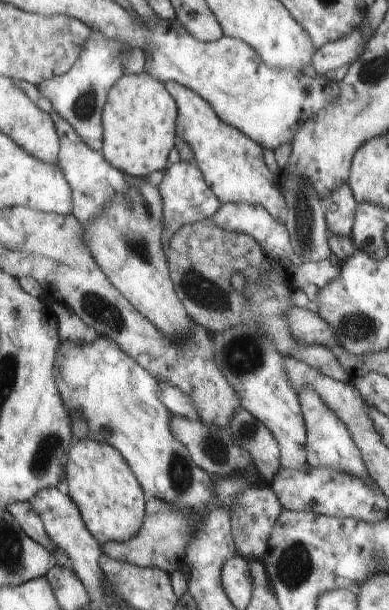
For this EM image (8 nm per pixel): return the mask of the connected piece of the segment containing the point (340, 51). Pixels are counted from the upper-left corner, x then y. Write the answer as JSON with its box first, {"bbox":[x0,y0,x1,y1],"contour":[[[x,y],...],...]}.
{"bbox":[312,28,364,76],"contour":[[[356,28],[350,36],[336,40],[332,44],[324,44],[324,48],[318,48],[312,56],[312,66],[316,70],[316,76],[324,76],[328,70],[336,70],[344,64],[352,64],[364,50],[362,46],[362,34],[360,28]]]}

